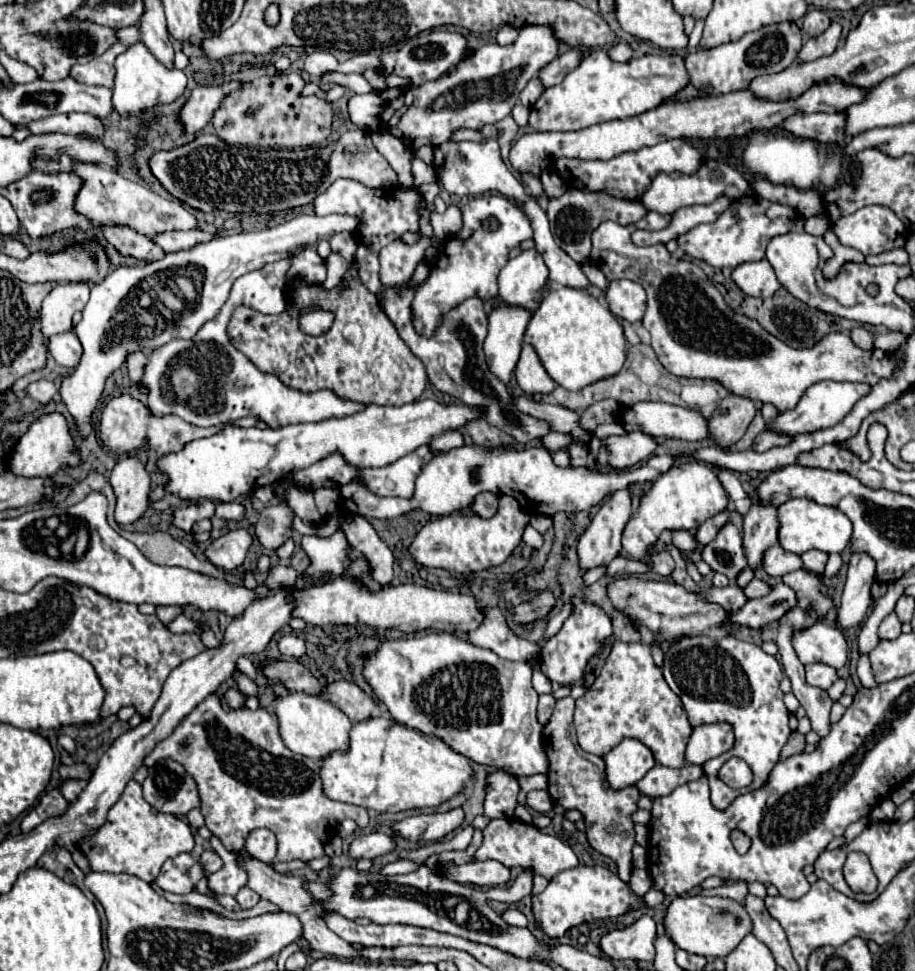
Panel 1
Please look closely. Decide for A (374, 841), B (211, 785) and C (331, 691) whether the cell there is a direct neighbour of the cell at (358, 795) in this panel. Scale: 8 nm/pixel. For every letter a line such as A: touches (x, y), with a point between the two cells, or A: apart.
A: apart
B: touches (335, 799)
C: touches (366, 718)

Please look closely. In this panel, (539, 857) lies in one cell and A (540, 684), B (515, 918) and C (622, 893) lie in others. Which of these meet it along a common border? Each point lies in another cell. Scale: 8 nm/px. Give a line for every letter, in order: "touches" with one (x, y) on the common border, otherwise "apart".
A: apart
B: apart
C: touches (562, 870)

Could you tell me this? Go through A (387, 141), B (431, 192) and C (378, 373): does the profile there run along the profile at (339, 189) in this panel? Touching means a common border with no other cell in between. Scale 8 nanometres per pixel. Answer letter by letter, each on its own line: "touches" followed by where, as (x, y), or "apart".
A: touches (406, 186)
B: touches (419, 193)
C: touches (362, 284)

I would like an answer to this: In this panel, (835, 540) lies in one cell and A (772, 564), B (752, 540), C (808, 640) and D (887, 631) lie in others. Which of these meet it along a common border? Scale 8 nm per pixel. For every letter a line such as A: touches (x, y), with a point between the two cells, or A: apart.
A: touches (788, 551)
B: touches (779, 524)
C: apart
D: apart

